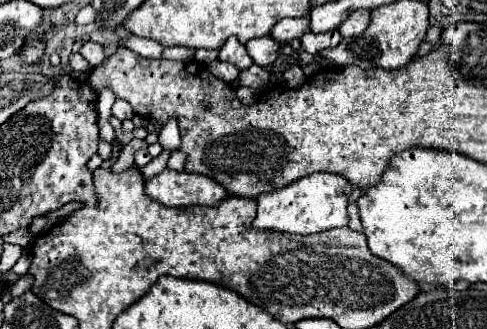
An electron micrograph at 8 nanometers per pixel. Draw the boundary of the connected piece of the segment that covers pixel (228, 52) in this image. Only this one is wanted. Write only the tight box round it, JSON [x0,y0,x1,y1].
[219,36,253,70]

